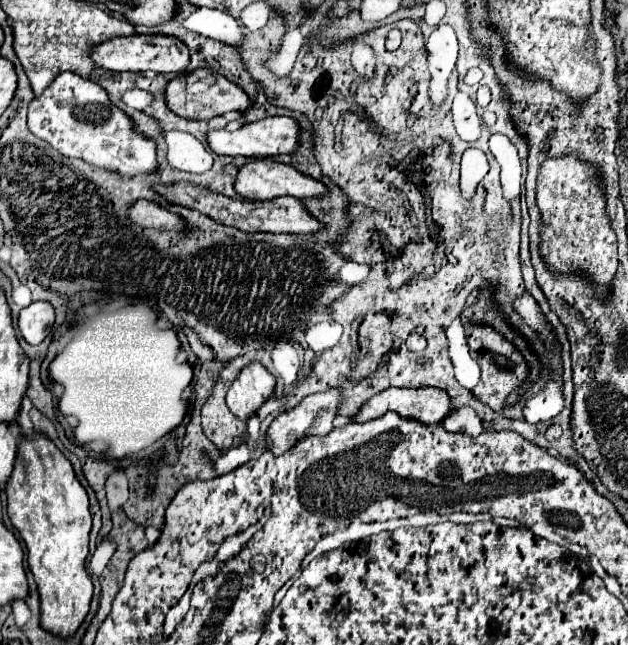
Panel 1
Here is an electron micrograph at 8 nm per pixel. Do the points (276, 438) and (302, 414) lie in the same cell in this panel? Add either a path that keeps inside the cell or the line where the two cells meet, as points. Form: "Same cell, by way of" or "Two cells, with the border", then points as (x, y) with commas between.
Same cell, by way of (290, 424)

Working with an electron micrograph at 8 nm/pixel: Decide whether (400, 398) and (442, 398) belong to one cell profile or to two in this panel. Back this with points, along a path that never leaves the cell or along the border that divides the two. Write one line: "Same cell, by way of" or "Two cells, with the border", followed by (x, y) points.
Same cell, by way of (422, 401)

